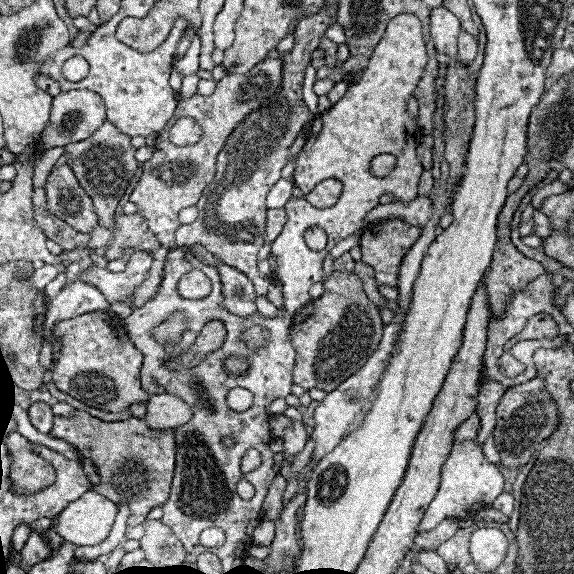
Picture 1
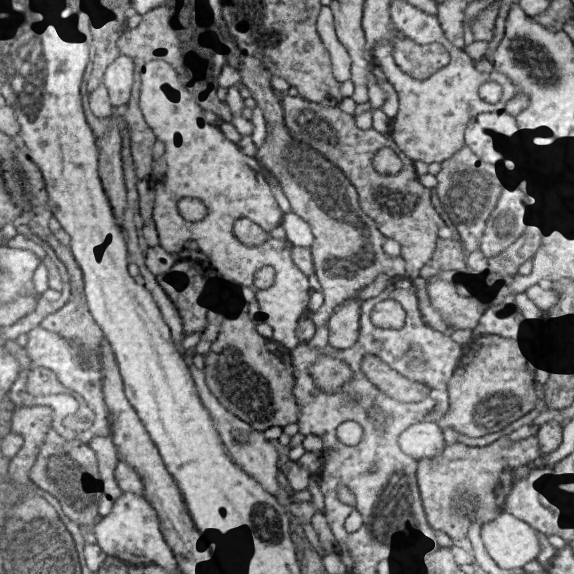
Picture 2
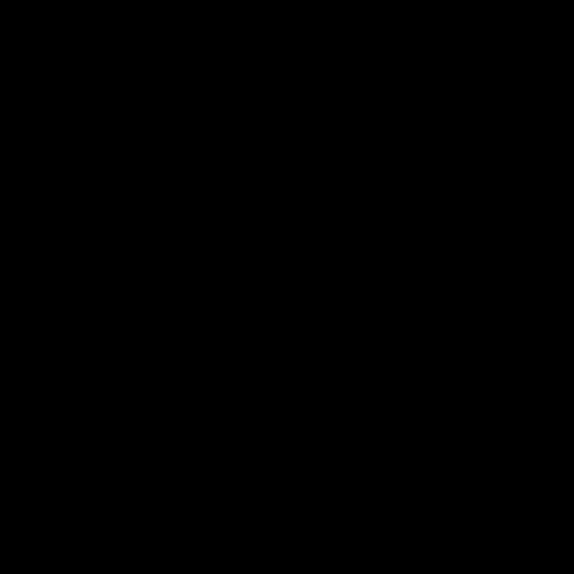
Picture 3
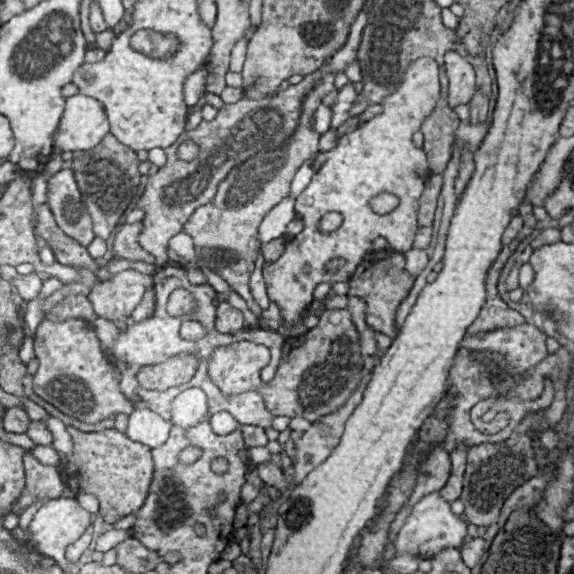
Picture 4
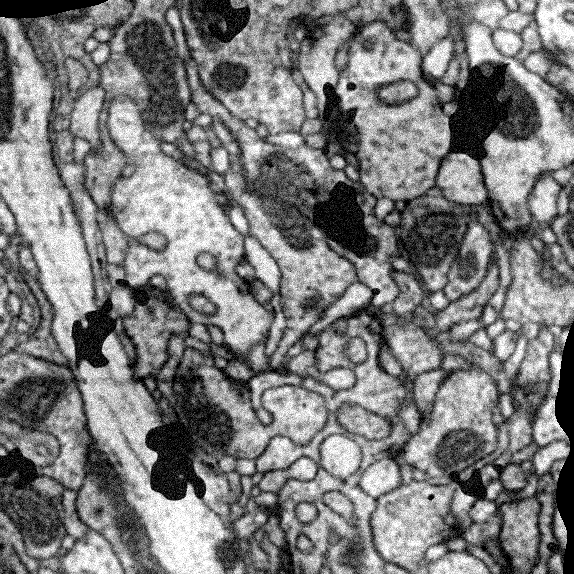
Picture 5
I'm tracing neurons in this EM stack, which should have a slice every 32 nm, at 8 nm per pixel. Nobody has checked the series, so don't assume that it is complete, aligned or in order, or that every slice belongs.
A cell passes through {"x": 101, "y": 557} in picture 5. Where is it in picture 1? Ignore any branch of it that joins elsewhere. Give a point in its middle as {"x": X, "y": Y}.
{"x": 467, "y": 485}

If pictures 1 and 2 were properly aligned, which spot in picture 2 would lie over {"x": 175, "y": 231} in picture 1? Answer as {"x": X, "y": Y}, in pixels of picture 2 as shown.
{"x": 403, "y": 260}

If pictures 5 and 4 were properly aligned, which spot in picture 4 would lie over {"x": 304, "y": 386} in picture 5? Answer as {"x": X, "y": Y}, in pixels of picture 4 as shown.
{"x": 228, "y": 341}

